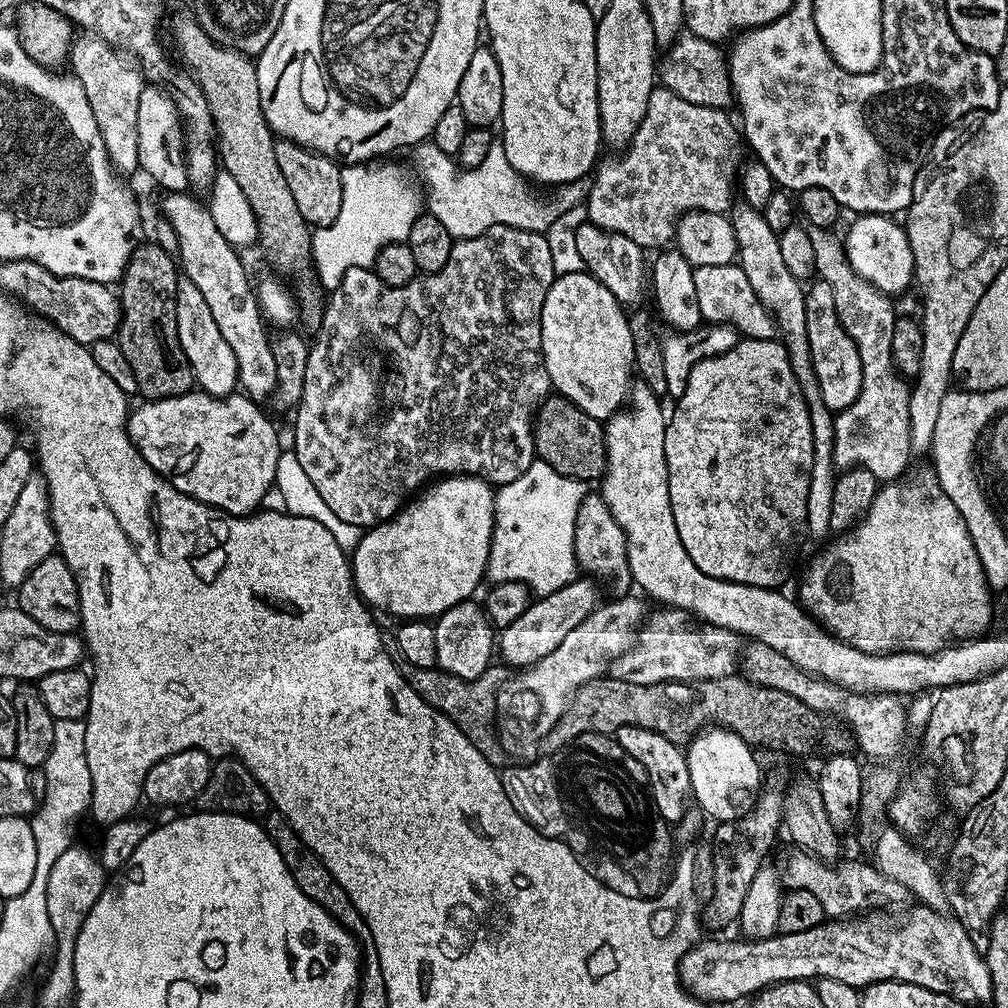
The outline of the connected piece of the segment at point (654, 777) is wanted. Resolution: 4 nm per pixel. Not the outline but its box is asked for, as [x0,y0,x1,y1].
[614,726,692,826]

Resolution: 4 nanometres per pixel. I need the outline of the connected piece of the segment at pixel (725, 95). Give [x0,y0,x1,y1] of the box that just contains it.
[658,34,734,109]

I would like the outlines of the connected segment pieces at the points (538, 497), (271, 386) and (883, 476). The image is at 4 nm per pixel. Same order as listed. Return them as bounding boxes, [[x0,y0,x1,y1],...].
[[487,459,586,597],[163,191,278,402],[808,228,912,482]]

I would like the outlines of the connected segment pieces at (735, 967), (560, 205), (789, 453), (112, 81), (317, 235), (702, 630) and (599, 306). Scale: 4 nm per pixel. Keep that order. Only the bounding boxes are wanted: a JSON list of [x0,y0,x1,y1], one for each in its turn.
[[678,906,992,1006],[414,142,592,240],[664,338,814,589],[70,30,146,178],[312,162,422,294],[615,606,742,684],[542,270,634,422]]

